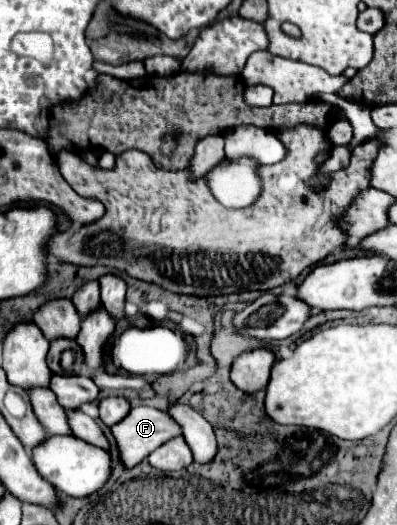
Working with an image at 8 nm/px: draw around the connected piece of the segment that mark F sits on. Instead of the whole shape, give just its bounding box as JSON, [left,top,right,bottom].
[112,406,182,466]

